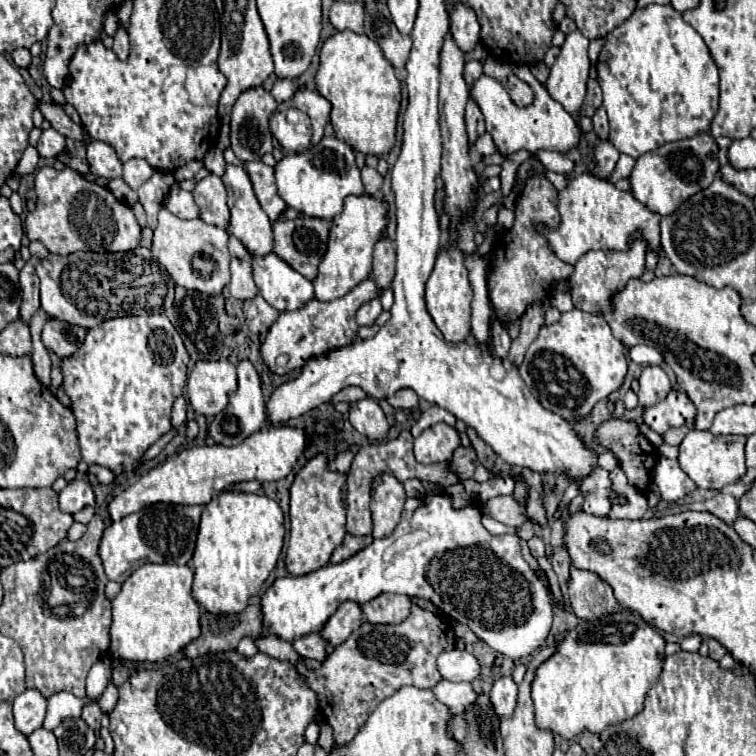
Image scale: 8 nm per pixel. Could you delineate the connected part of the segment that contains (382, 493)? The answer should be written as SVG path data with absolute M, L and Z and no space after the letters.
M379 474L373 480L371 514L373 514L373 538L389 536L401 518L405 506L405 488L393 474Z

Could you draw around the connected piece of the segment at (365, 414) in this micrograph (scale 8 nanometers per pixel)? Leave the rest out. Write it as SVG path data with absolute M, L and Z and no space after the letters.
M373 398L353 402L349 410L349 422L359 434L365 434L369 440L381 440L389 430L385 414Z

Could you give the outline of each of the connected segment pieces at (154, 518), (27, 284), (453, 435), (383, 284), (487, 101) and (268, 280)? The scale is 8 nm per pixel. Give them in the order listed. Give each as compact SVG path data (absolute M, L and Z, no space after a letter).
M151 504L107 526L99 546L99 554L101 554L107 578L115 582L125 582L129 576L127 572L131 572L141 562L187 564L195 552L201 510L203 510L201 506Z
M29 260L21 270L21 290L23 290L23 304L21 304L21 320L29 322L33 312L39 308L39 276L35 274L35 264Z
M435 424L415 440L415 458L421 464L451 462L453 452L461 446L459 432L449 424Z
M383 232L375 244L373 254L373 280L379 284L379 288L387 288L395 276L395 248L393 242Z
M527 65L512 66L513 73L521 80L525 81L534 90L535 100L527 108L519 108L511 102L507 90L493 78L489 76L479 76L471 86L469 86L469 96L471 100L481 108L487 124L487 132L493 136L497 148L501 154L515 154L519 150L529 150L531 154L537 150L557 150L557 152L567 152L579 142L579 128L575 120L563 110L559 102L555 102L545 86L537 80L531 73Z
M269 252L265 256L249 254L249 260L259 294L279 312L299 310L313 298L311 282L297 270L293 270L275 252Z

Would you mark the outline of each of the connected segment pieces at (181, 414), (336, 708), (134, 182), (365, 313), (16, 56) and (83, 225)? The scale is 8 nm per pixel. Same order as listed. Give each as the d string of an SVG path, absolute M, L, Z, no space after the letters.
M179 396L173 404L173 416L171 416L173 426L181 426L187 422L187 402L183 396Z
M413 606L407 624L365 622L343 644L331 650L321 668L309 670L299 662L295 664L295 670L317 694L321 718L333 728L335 744L345 746L367 722L369 714L401 686L433 688L441 680L437 658L451 648L455 648L455 634L447 622L433 612Z
M131 158L123 164L123 180L137 190L145 180L149 180L153 176L153 168L143 160L143 158Z
M375 298L375 300L365 302L365 304L357 310L355 320L357 320L359 326L373 326L375 320L379 318L379 314L381 314L381 302L379 302L379 298Z
M17 48L13 54L13 62L19 66L19 68L27 68L31 64L31 54L27 48Z
M39 168L35 174L37 210L25 218L25 234L29 240L39 240L51 254L67 256L79 250L91 252L127 252L141 242L141 226L137 224L129 204L119 202L109 188L85 180L71 168L55 170Z

